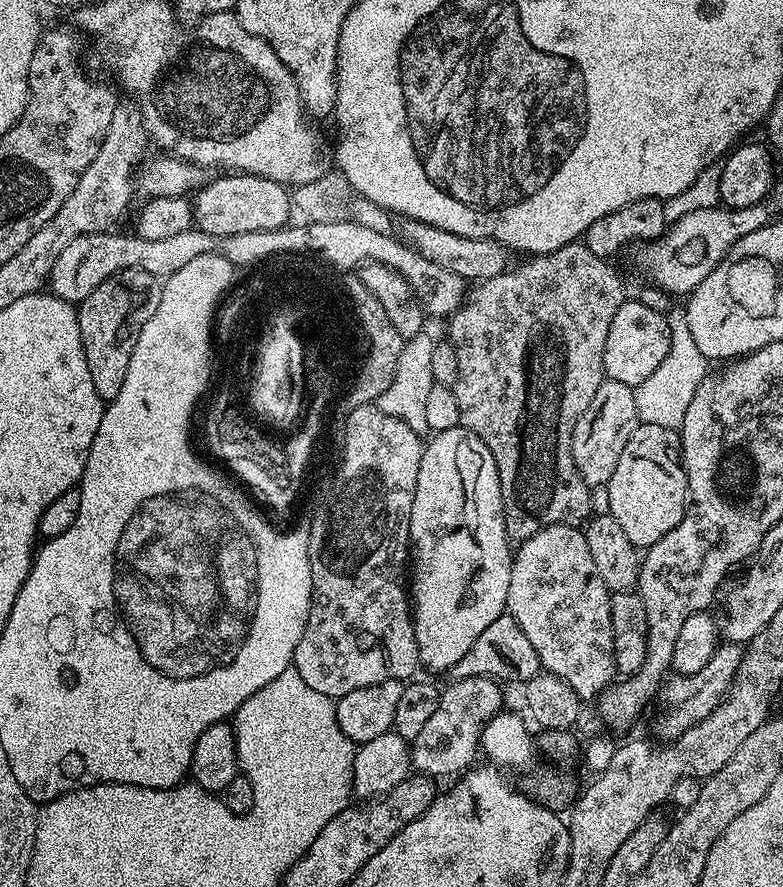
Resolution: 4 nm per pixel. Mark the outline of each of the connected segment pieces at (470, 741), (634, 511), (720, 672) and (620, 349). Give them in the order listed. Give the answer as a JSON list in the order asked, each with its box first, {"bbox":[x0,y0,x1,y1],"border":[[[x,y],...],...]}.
[{"bbox":[410,676,502,778],"border":[[[475,676],[464,680],[464,696],[472,696],[472,692],[476,692],[476,696],[484,696],[484,700],[440,700],[440,708],[434,710],[434,715],[426,722],[418,738],[410,741],[412,768],[419,775],[429,778],[455,777],[463,773],[473,763],[472,755],[480,744],[480,732],[482,736],[488,721],[501,711],[502,705],[496,701],[499,688],[501,685],[497,681]]]},{"bbox":[606,423,688,550],"border":[[[637,423],[634,434],[630,434],[630,442],[624,444],[622,458],[618,458],[614,466],[606,491],[607,511],[636,548],[647,550],[654,542],[670,534],[670,530],[682,522],[688,503],[688,471],[682,463],[679,431]]]},{"bbox":[656,643,744,742],"border":[[[721,643],[714,650],[710,662],[698,670],[698,674],[672,674],[665,679],[659,693],[660,717],[656,720],[656,732],[661,741],[671,742],[677,740],[686,730],[690,730],[702,718],[706,718],[724,700],[728,687],[734,682],[738,674],[738,666],[744,657],[744,648],[739,644]]]},{"bbox":[605,299,672,386],"border":[[[625,299],[624,304],[618,306],[618,314],[614,314],[614,322],[610,322],[610,330],[606,334],[605,377],[633,386],[646,382],[650,374],[665,367],[664,359],[671,348],[672,332],[668,329],[667,318],[640,300]]]}]

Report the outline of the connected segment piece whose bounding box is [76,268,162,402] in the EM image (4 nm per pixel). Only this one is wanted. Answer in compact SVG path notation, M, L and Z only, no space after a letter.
M127 268L106 278L89 297L78 304L76 321L80 324L80 341L86 354L90 378L100 399L110 402L122 394L130 358L146 322L158 310L162 298L162 280L146 270Z

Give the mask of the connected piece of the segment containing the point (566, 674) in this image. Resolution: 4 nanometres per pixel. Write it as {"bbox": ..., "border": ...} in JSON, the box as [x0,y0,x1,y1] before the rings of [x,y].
{"bbox":[507,524,617,701],"border":[[[551,524],[538,534],[534,534],[530,539],[523,541],[517,548],[520,549],[515,549],[512,558],[512,569],[510,570],[507,615],[513,616],[518,622],[518,626],[522,626],[526,638],[530,638],[530,642],[534,645],[534,650],[538,650],[540,667],[543,671],[562,678],[562,682],[566,682],[570,686],[570,690],[574,690],[574,694],[580,696],[581,701],[595,701],[601,692],[605,692],[610,687],[617,675],[616,656],[612,653],[612,619],[610,618],[610,602],[612,598],[606,582],[602,582],[602,574],[598,574],[598,566],[594,566],[594,558],[590,558],[590,546],[586,546],[583,531],[579,527],[570,524]]]}

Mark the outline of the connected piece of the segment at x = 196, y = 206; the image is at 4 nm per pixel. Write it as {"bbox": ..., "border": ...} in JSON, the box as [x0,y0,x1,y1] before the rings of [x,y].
{"bbox":[190,174,292,238],"border":[[[255,174],[230,175],[234,176],[209,179],[195,189],[190,207],[197,229],[208,235],[227,238],[247,232],[274,231],[285,227],[292,220],[292,200],[288,197],[289,189],[285,185]]]}

